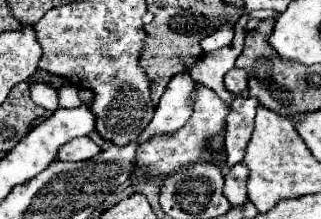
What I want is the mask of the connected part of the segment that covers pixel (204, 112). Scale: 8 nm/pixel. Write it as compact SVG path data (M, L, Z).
M196 85L194 113L188 119L188 123L182 129L178 129L176 133L172 133L172 135L160 135L160 137L150 139L148 143L142 143L138 147L138 159L140 159L138 163L146 165L148 173L152 173L152 175L168 175L168 173L174 173L182 165L196 163L198 157L202 155L204 147L206 147L208 137L212 137L214 133L218 133L224 127L228 113L230 113L228 105L224 105L220 101L220 97L216 97L216 93L212 93L204 85Z

